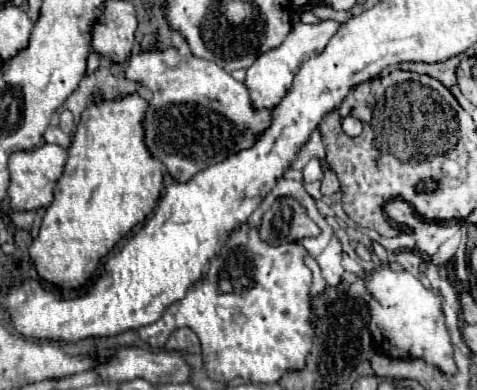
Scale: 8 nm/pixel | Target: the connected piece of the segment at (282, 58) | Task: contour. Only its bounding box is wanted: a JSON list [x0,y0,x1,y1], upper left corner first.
[245,21,339,109]

